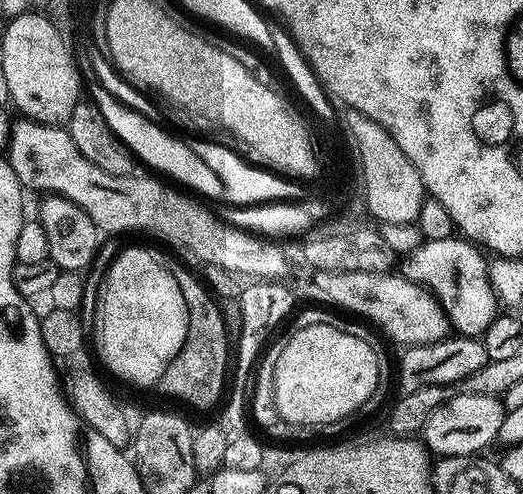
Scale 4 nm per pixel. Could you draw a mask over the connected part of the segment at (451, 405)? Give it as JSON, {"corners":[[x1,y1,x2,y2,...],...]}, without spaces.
{"corners":[[462,391,458,395,449,396,447,401,431,413,422,430,422,437,433,454,441,452,452,457,472,455,496,441,506,413,507,408,500,397,474,395]]}

